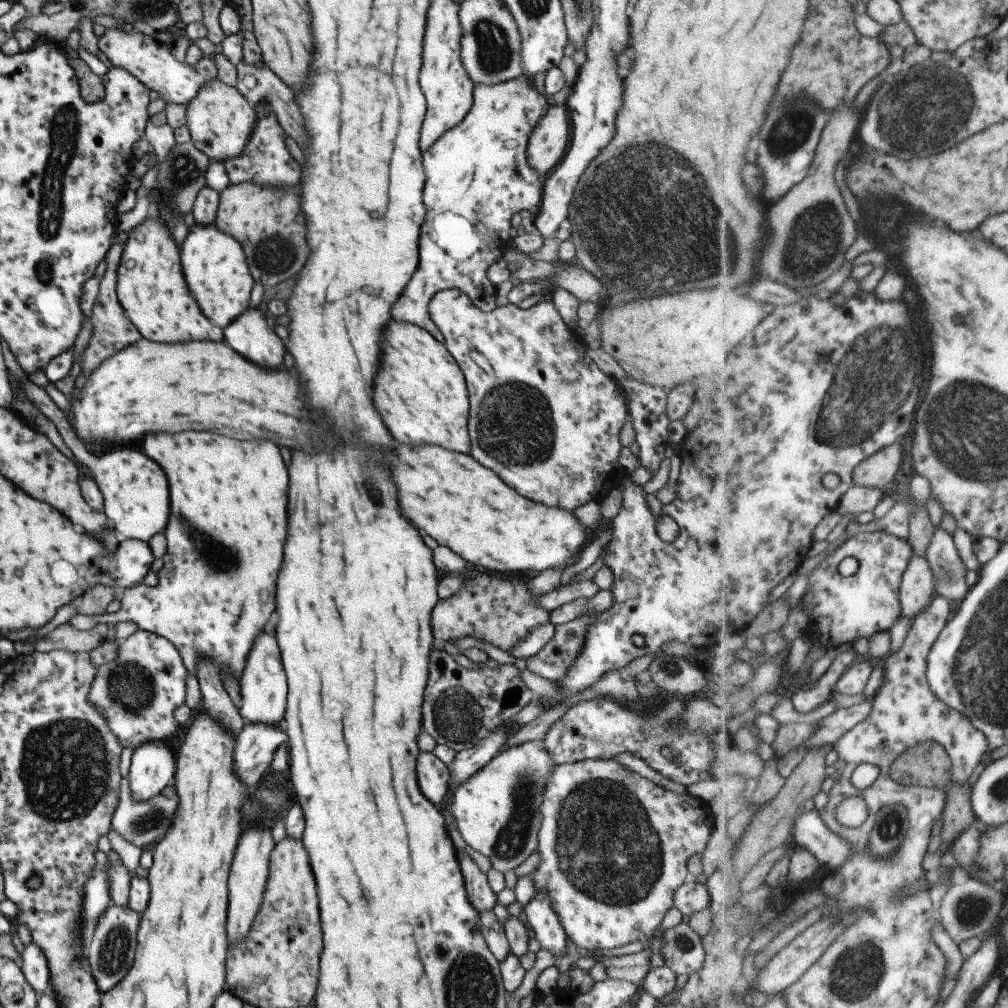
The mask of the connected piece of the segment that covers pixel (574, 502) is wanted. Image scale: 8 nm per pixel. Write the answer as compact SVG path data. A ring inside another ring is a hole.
M445 289L435 293L433 298L429 299L428 316L430 317L432 326L437 330L440 341L445 346L445 350L449 352L449 356L455 359L455 364L459 366L461 374L465 379L465 388L468 396L468 422L467 434L469 438L469 456L475 458L481 466L489 468L491 472L495 472L495 476L505 482L507 486L511 486L515 492L519 492L525 498L531 498L535 502L543 502L545 506L557 506L557 508L565 508L565 510L573 510L579 504L585 502L599 502L601 498L612 488L618 488L623 482L626 472L617 463L617 455L619 454L619 430L625 422L625 416L628 415L628 408L624 401L624 396L614 380L599 370L599 367L585 354L585 346L580 337L563 324L561 316L557 314L552 301L540 301L527 309L520 309L517 305L508 303L502 307L495 307L491 312L481 312L477 310L466 294L459 290ZM469 350L475 350L480 353L491 365L491 374L485 373L469 356Z

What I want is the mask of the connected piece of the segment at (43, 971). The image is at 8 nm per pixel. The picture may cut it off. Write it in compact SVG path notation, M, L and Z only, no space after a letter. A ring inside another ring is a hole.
M30 942L21 950L20 959L19 967L25 977L25 982L31 986L37 996L43 994L49 983L49 969L43 952L39 952L37 946Z

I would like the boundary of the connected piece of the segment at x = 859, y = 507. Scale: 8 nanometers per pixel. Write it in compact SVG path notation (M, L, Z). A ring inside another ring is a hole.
M853 485L843 494L836 512L841 516L854 514L860 516L864 512L874 511L883 498L884 489Z

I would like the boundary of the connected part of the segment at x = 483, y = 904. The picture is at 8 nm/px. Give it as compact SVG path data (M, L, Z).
M465 850L455 851L459 862L460 873L463 874L467 898L471 906L478 913L483 912L483 910L485 912L492 910L493 904L495 904L496 894L489 888L486 874L483 874L479 870Z

